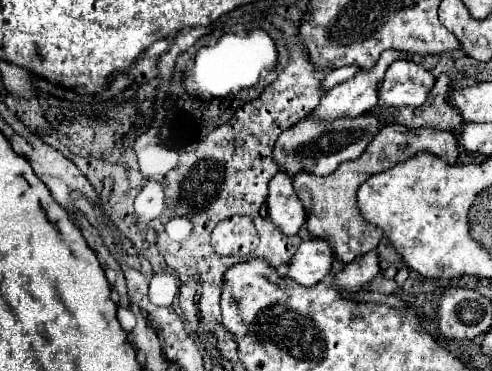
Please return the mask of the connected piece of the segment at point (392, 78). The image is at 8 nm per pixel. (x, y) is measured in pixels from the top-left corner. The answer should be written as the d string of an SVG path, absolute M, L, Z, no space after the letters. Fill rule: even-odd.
M396 60L380 86L380 106L422 106L436 78L430 70L412 60Z

